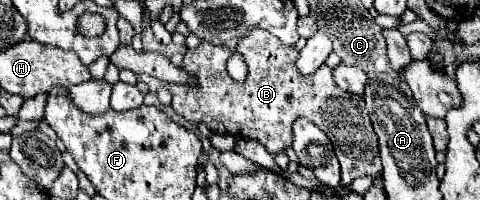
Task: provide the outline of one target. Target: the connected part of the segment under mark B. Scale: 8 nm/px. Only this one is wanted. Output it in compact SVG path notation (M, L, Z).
M252 30L246 38L242 38L242 42L238 42L236 50L248 64L248 76L242 84L234 82L226 72L226 60L232 52L210 42L200 42L198 48L186 50L182 60L180 68L190 76L194 74L198 80L196 84L162 82L146 74L138 74L138 80L144 82L150 92L166 86L172 94L172 108L192 124L204 122L212 132L258 140L270 154L288 148L294 138L292 124L298 118L308 118L330 138L342 166L342 184L350 184L362 176L378 176L382 172L378 138L372 128L364 98L338 88L334 84L332 68L324 64L312 76L302 76L296 70L298 50L294 46L282 44L266 30Z

